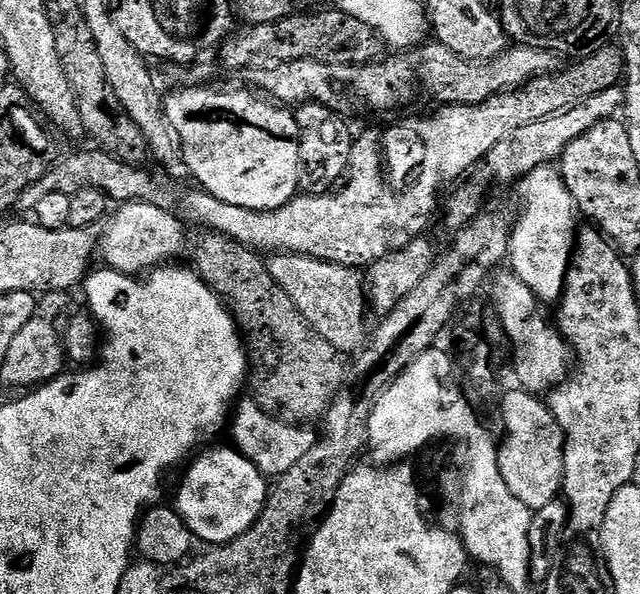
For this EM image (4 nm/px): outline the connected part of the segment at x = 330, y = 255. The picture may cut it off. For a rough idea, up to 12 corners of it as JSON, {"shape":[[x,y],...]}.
{"shape":[[567,69],[351,145],[340,192],[272,212],[75,152],[18,198],[95,188],[263,254],[366,269],[422,237],[446,180],[624,79]]}

